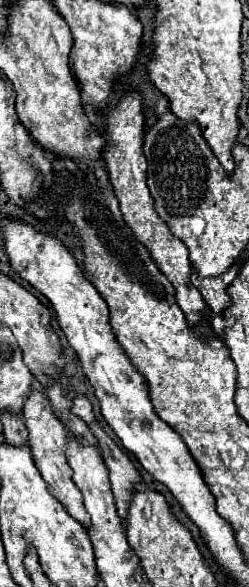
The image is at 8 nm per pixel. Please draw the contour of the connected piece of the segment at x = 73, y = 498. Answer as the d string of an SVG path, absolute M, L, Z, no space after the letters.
M40 390L40 392L30 392L26 404L24 404L24 422L28 426L28 432L30 432L30 450L32 450L32 458L36 462L36 468L38 472L42 474L44 482L48 484L50 492L64 504L66 512L78 520L86 530L90 528L90 516L86 514L84 506L82 506L82 494L80 490L74 486L72 482L72 470L66 462L66 442L68 442L68 430L66 426L54 416L52 412L52 406L50 406L50 400L46 396L46 390Z

